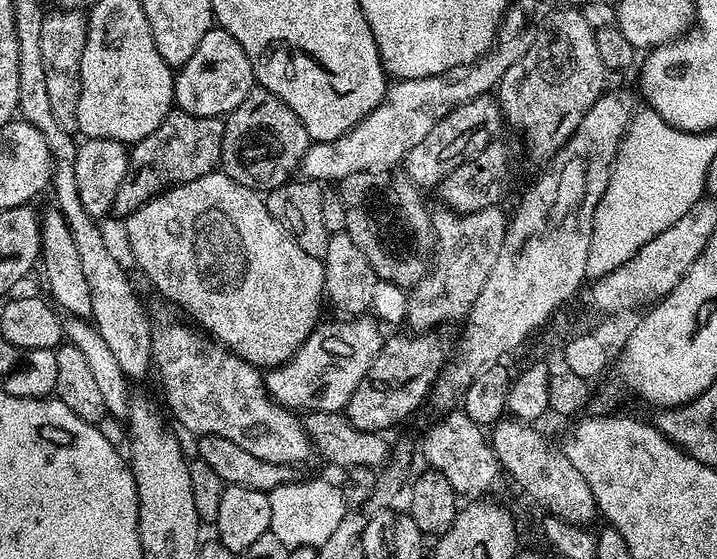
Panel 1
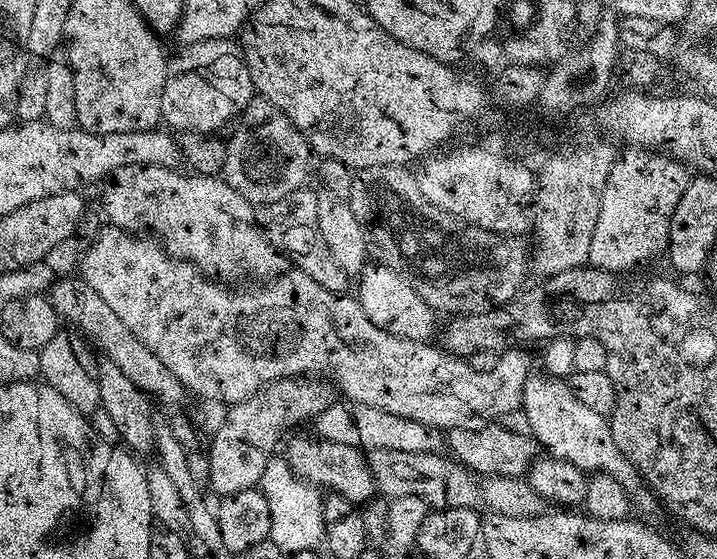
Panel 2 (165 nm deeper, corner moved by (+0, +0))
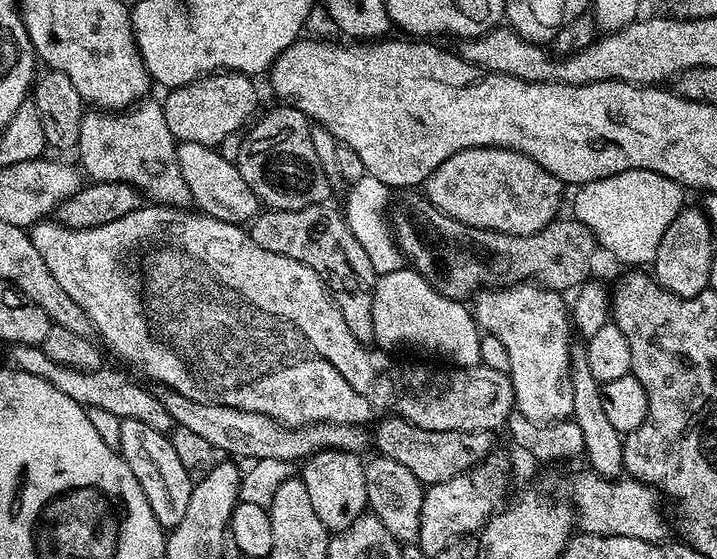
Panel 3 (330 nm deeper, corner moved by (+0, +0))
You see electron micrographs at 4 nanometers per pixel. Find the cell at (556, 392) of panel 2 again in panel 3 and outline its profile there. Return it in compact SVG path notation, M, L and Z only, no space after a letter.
M539 282L512 284L509 288L490 288L475 293L470 304L470 311L476 317L477 325L487 335L498 338L510 354L510 370L514 394L515 411L521 412L535 424L552 424L556 420L566 420L574 410L574 390L570 374L570 308L565 297L553 288L545 288Z

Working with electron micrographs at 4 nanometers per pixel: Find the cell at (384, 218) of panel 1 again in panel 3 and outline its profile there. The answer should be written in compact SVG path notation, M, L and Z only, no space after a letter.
M400 194L400 196L391 201L390 207L387 209L387 221L391 225L392 237L395 240L395 244L400 249L400 255L407 261L409 265L415 271L419 272L421 276L424 276L430 282L432 288L439 290L446 298L451 300L458 300L461 302L467 301L473 294L490 288L509 288L512 284L522 284L525 282L539 282L544 285L545 288L553 288L558 293L567 293L567 288L571 290L579 289L580 285L585 283L593 275L592 272L592 259L595 258L596 252L598 253L598 241L595 234L587 228L581 220L575 218L557 218L542 229L540 232L535 232L529 236L511 236L505 232L495 232L494 230L486 230L485 228L475 228L469 224L463 224L458 222L454 218L450 218L445 212L439 212L438 209L428 201L428 197L423 194Z

